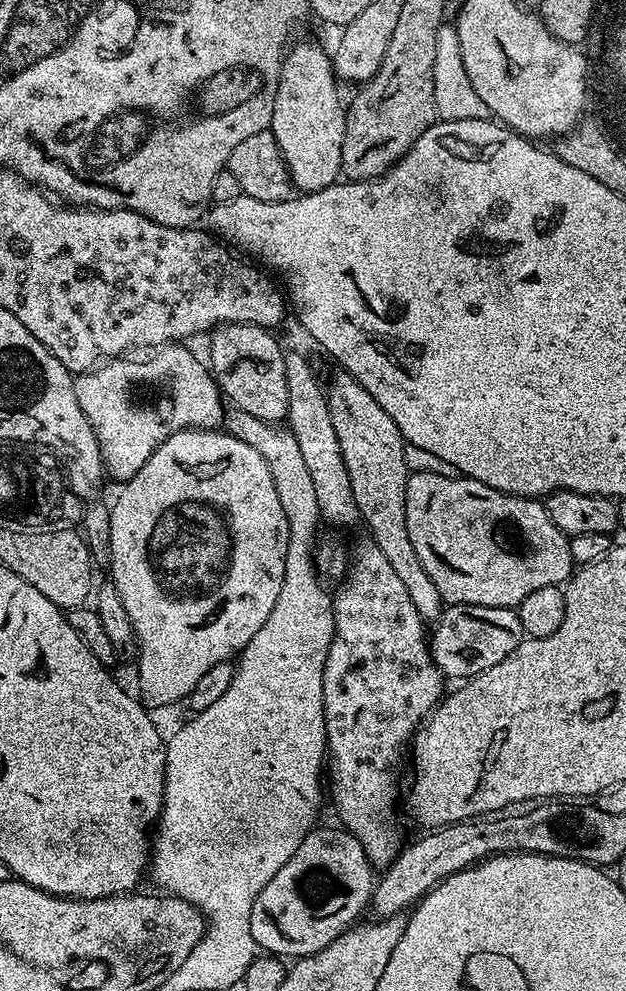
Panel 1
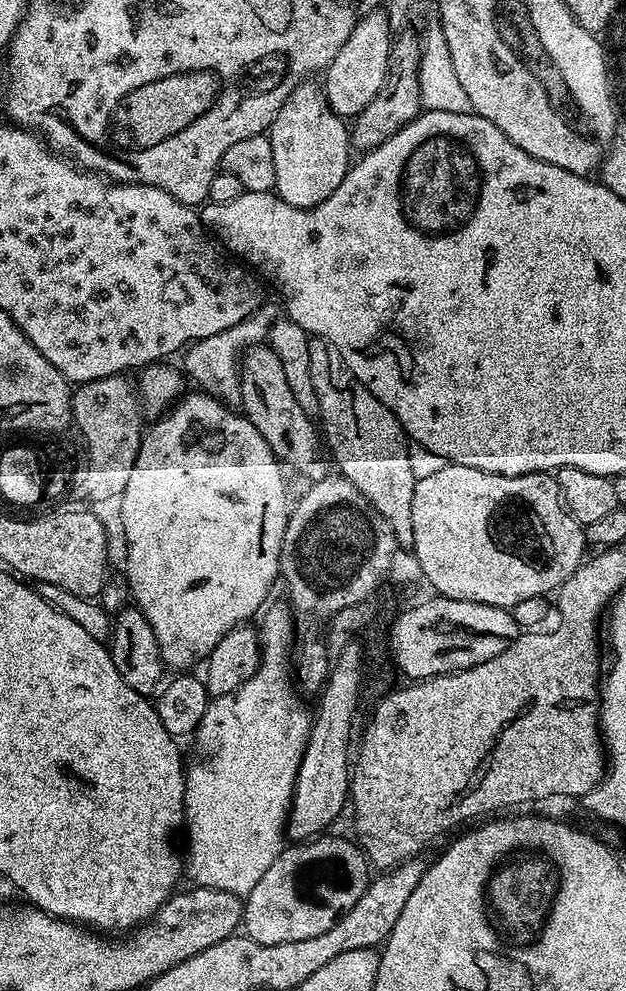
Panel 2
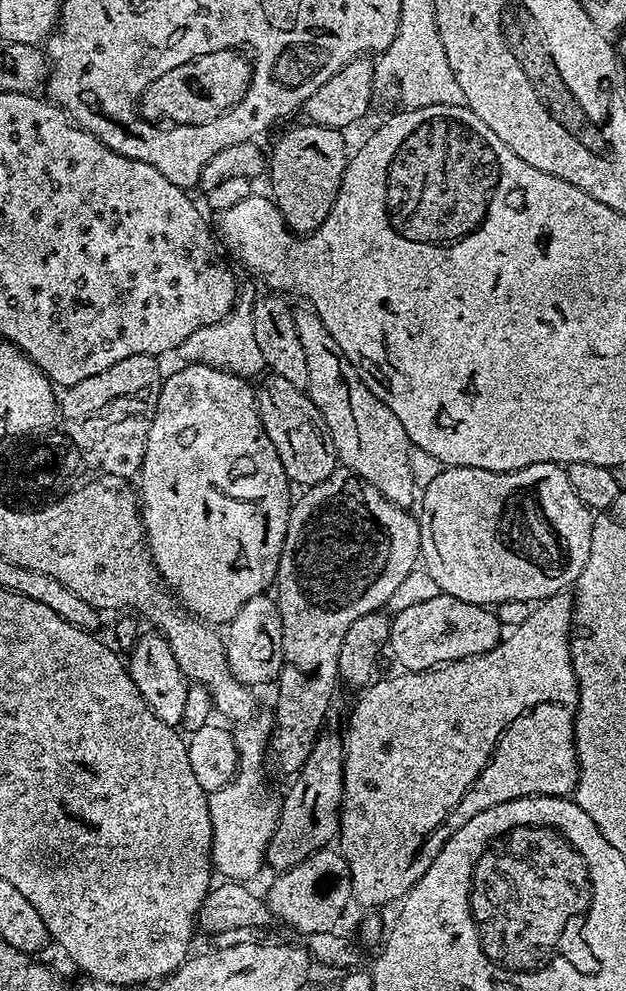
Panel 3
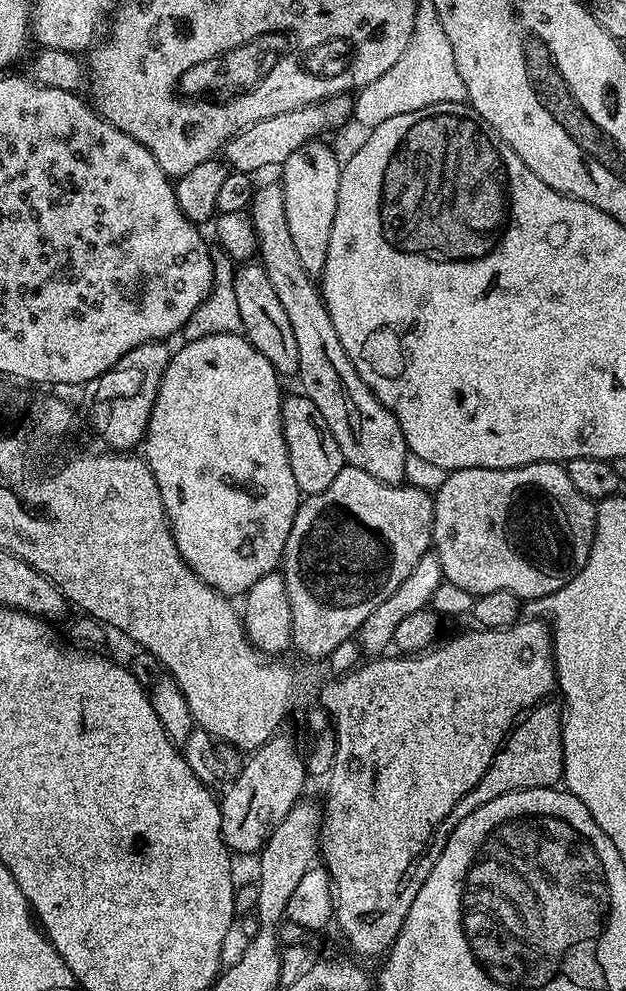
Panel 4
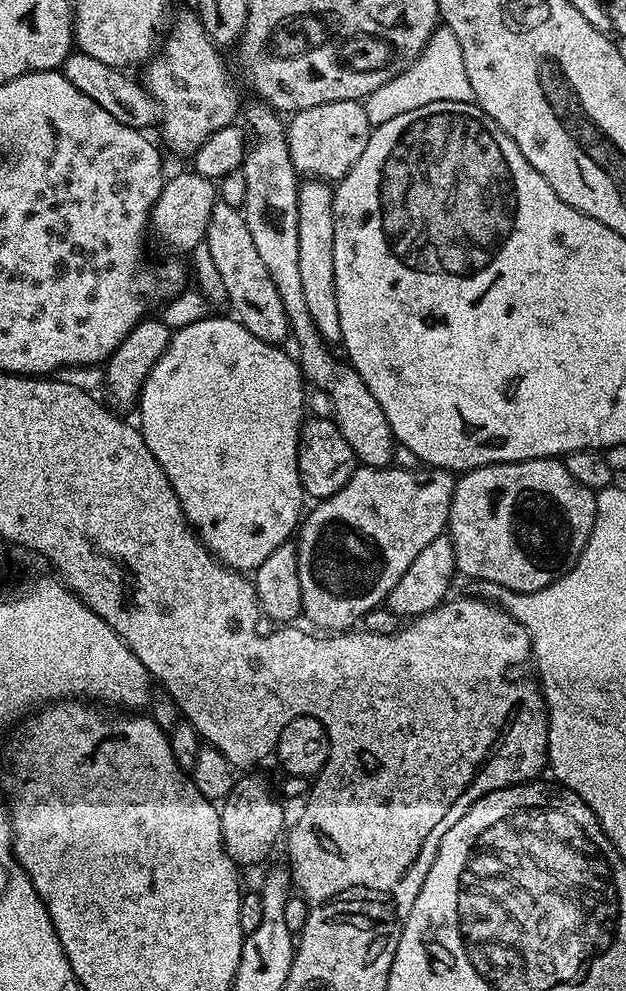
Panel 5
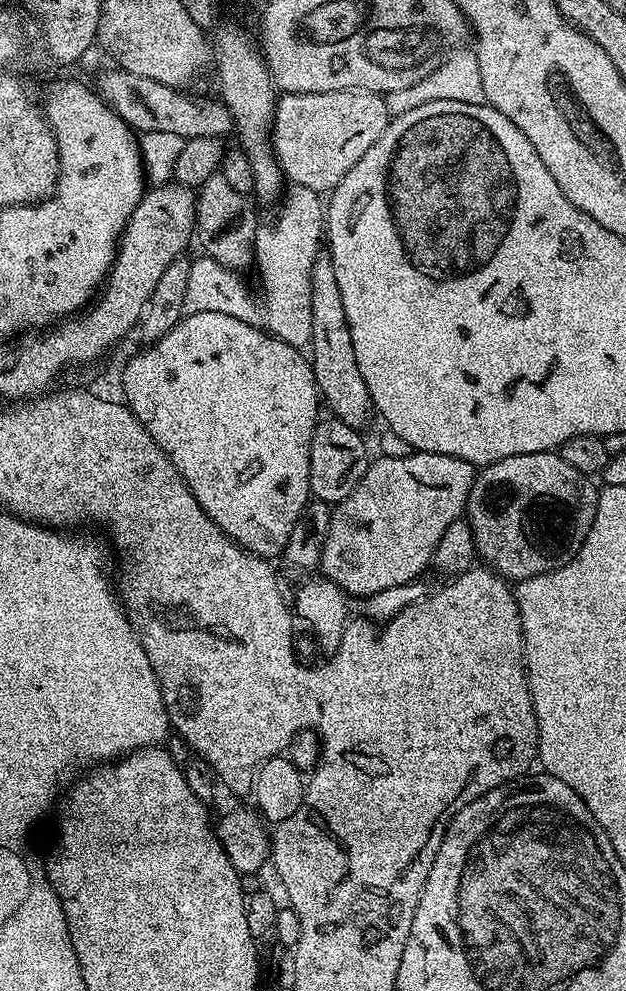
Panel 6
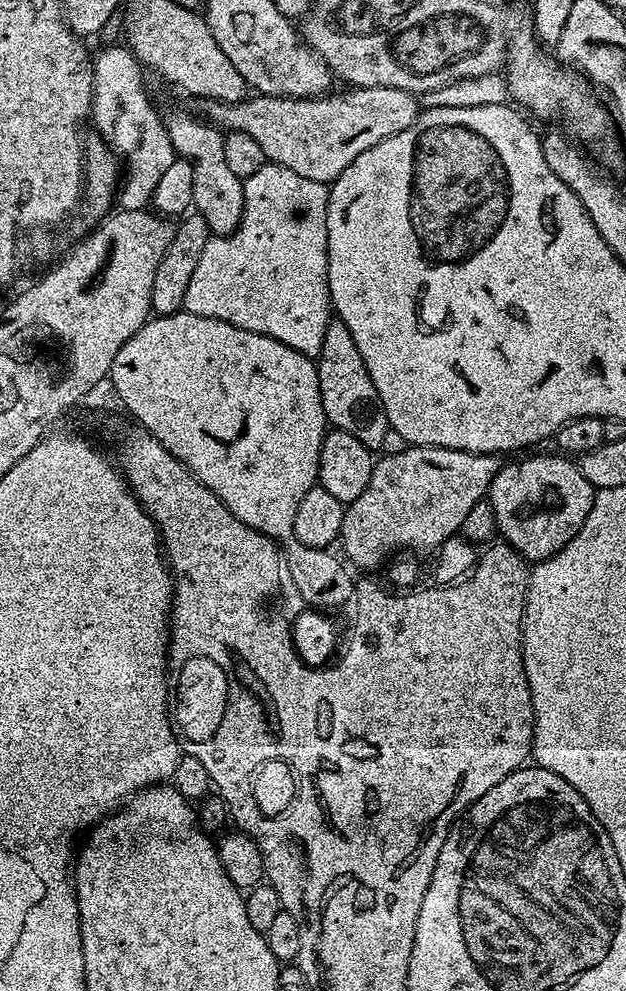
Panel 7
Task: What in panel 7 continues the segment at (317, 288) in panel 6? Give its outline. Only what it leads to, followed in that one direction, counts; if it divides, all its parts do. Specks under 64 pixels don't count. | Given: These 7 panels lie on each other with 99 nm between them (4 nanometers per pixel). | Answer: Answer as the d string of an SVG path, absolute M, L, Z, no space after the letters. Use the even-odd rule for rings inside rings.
M333 318L326 326L316 369L322 394L322 410L329 425L346 434L354 434L358 442L370 449L379 449L379 444L390 436L386 410L382 406L382 398L378 398L378 390L374 390L374 382L370 382L366 362L362 362L362 354L358 351L358 346L354 346L354 337L350 335L343 320Z

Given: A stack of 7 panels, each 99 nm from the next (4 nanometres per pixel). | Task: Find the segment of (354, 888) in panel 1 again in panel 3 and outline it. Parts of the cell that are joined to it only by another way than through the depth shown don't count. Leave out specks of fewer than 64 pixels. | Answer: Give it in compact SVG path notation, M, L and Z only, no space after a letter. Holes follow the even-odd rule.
M327 846L314 852L296 866L281 871L277 880L266 891L268 909L277 921L297 928L301 934L327 932L335 929L348 900L353 899L352 875L344 855L335 847Z

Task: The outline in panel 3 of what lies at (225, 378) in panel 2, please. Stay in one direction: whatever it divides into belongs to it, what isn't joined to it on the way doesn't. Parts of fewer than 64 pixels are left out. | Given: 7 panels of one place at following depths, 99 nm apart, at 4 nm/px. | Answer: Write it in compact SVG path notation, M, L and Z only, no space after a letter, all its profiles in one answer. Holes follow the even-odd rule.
M241 291L236 298L236 304L218 322L210 326L202 326L202 330L194 330L186 342L178 350L181 361L190 364L210 364L213 368L223 368L226 372L235 372L237 376L252 378L255 372L263 373L266 365L262 358L262 349L258 347L258 341L254 339L254 314L252 305L254 296Z

